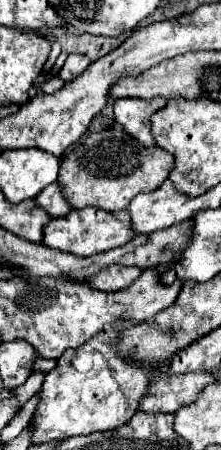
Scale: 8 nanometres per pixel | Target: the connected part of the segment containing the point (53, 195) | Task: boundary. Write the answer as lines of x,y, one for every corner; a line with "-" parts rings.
53,182
53,184
49,184
43,192
39,192
37,202
39,202
53,218
61,218
61,216
69,214
71,208
73,208
73,206
67,202
67,198
63,196
59,182

